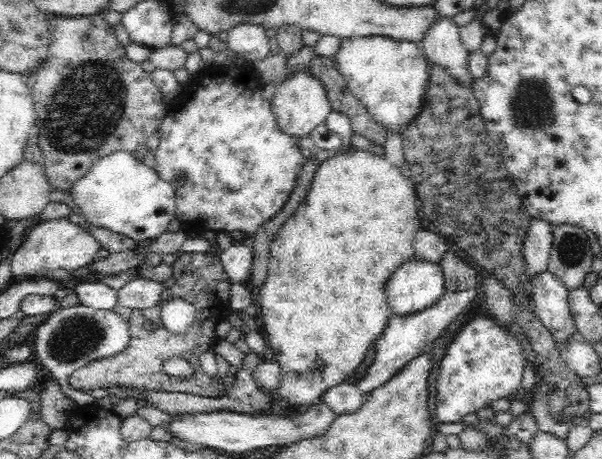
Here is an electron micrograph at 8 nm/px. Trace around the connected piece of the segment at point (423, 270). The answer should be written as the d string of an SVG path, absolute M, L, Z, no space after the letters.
M413 258L397 267L397 270L390 274L384 286L386 304L391 313L405 316L415 314L433 306L446 291L444 285L444 274L439 263L425 262Z

